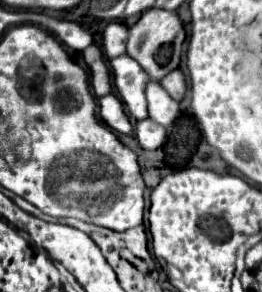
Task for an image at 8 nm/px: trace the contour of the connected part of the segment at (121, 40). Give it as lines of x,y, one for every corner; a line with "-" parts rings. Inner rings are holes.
112,22
104,30
104,42
102,50
106,58
116,58
126,52
126,40
128,40
128,26
122,22

